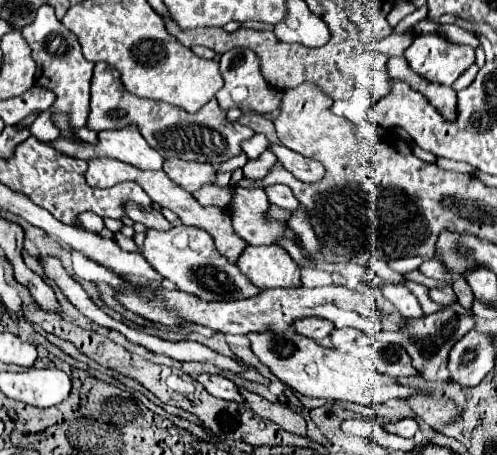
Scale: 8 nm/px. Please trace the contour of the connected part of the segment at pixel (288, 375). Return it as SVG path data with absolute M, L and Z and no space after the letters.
M253 332L247 336L247 340L249 340L255 356L281 382L291 386L291 389L286 389L284 394L288 401L296 407L302 407L293 393L296 390L305 396L327 398L327 400L331 400L328 404L345 400L365 406L379 406L391 398L409 398L413 394L427 394L427 390L415 390L409 386L401 386L395 378L389 378L379 372L372 362L372 353L376 352L372 346L365 346L343 354L333 348L325 348L325 346L317 344L315 340L301 336L297 332L293 332L291 336L285 336L285 338L273 334L273 332Z

